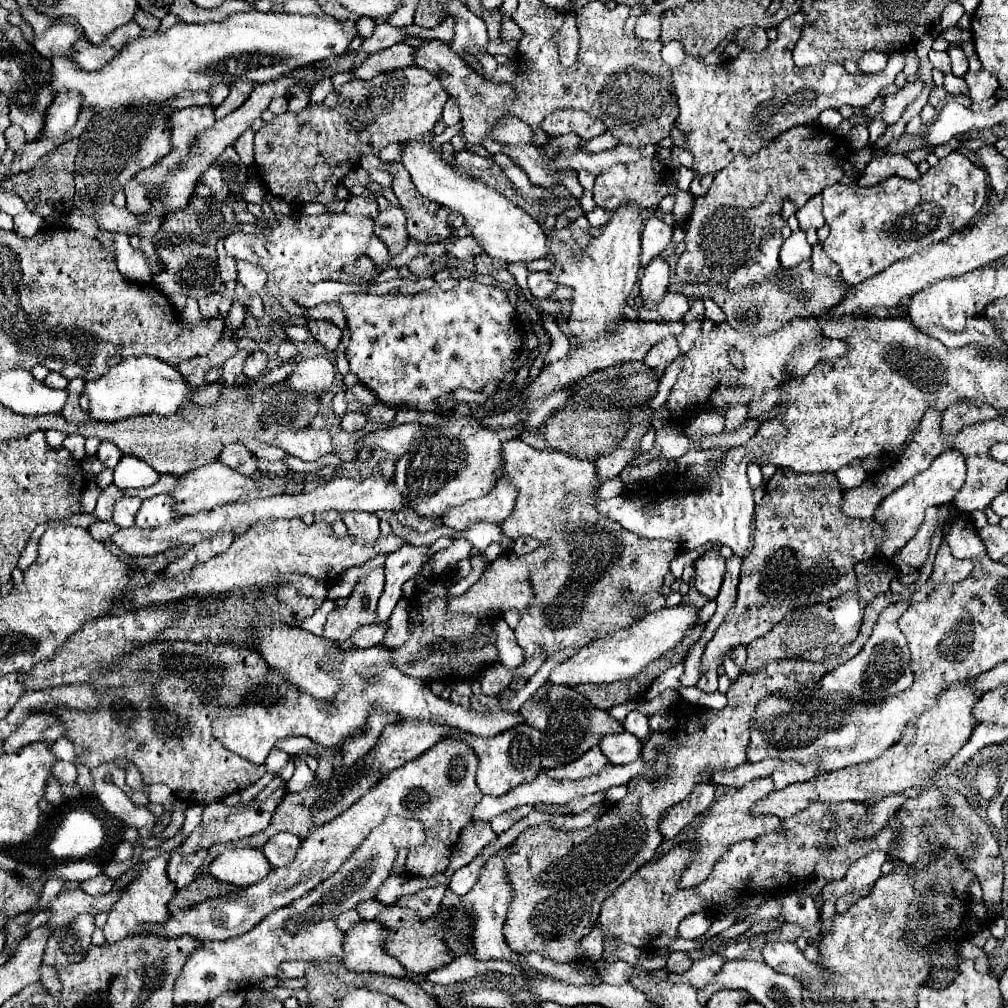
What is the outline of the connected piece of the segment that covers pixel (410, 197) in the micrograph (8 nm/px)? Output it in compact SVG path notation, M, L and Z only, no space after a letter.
M400 162L388 164L386 170L394 174L392 190L406 212L410 238L434 244L448 238L450 230L456 230L464 224L460 214L452 214L452 210L444 210L444 206L436 206L434 202L428 202L428 198L420 196L408 178L408 170L404 170Z

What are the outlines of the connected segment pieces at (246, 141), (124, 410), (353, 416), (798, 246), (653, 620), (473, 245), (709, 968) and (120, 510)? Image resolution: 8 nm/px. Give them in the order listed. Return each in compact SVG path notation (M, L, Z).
M250 128L248 132L244 132L238 140L236 140L236 144L234 144L234 148L236 148L236 152L238 152L238 156L242 158L242 162L246 164L246 166L252 166L254 164L254 130Z
M140 356L128 358L118 366L112 366L112 370L108 370L102 378L86 382L84 394L90 398L90 418L102 422L116 422L140 414L174 414L188 400L192 388L174 366L160 362L152 356Z
M348 412L342 416L342 430L344 432L356 432L360 430L364 424L368 422L368 418L362 414L362 412Z
M802 230L792 232L792 236L786 238L784 244L782 244L780 264L782 264L784 268L798 266L800 262L804 262L804 260L810 258L810 252L812 252L812 246L810 246L808 240L806 240L806 232L802 232Z
M674 606L674 608L662 608L656 614L646 614L642 622L632 624L628 630L620 630L610 638L596 640L582 650L578 650L572 658L564 660L558 664L550 676L554 684L564 684L564 686L578 686L578 684L602 684L602 682L616 682L616 680L626 680L636 674L640 674L650 660L660 658L668 650L672 650L682 638L690 634L694 628L694 622L698 618L698 608L694 606Z
M472 236L454 238L450 244L444 242L444 246L446 246L446 254L448 254L448 256L454 256L454 258L458 258L458 260L464 260L464 258L468 258L468 256L478 256L478 254L482 254L480 244L478 244Z
M712 954L704 960L698 960L692 964L692 968L686 974L678 975L669 973L668 980L674 983L684 983L694 986L694 988L706 988L712 978L720 972L720 968L726 964L726 958L720 954Z
M122 498L114 508L114 522L118 526L132 526L140 504L142 502L138 498Z

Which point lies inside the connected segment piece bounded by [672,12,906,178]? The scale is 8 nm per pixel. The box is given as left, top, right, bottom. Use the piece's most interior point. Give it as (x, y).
(737, 109)

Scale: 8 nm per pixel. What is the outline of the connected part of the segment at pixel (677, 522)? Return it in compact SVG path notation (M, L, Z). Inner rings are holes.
M750 443L734 447L724 452L720 458L716 458L708 468L706 480L684 480L682 476L676 478L676 496L662 498L658 502L656 496L648 494L620 494L610 500L596 500L594 508L622 524L626 530L644 536L644 538L668 538L678 540L686 550L696 550L704 546L706 542L718 542L728 544L732 552L740 558L744 558L748 546L750 546L750 522L754 516L754 498L752 488L746 478L746 466L754 462L756 458L750 452ZM718 462L722 462L722 472L714 474ZM682 490L684 496L682 496Z

